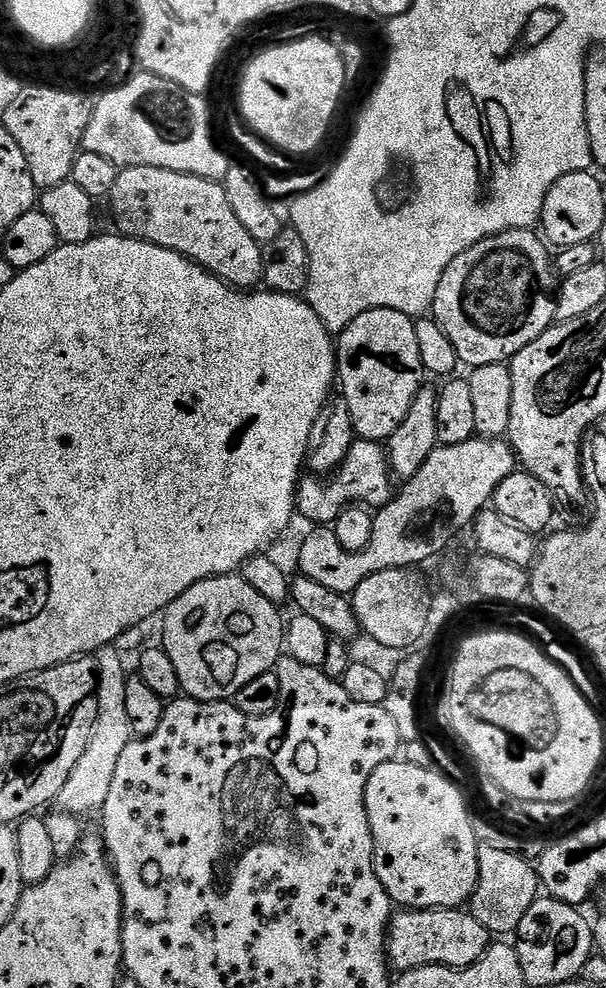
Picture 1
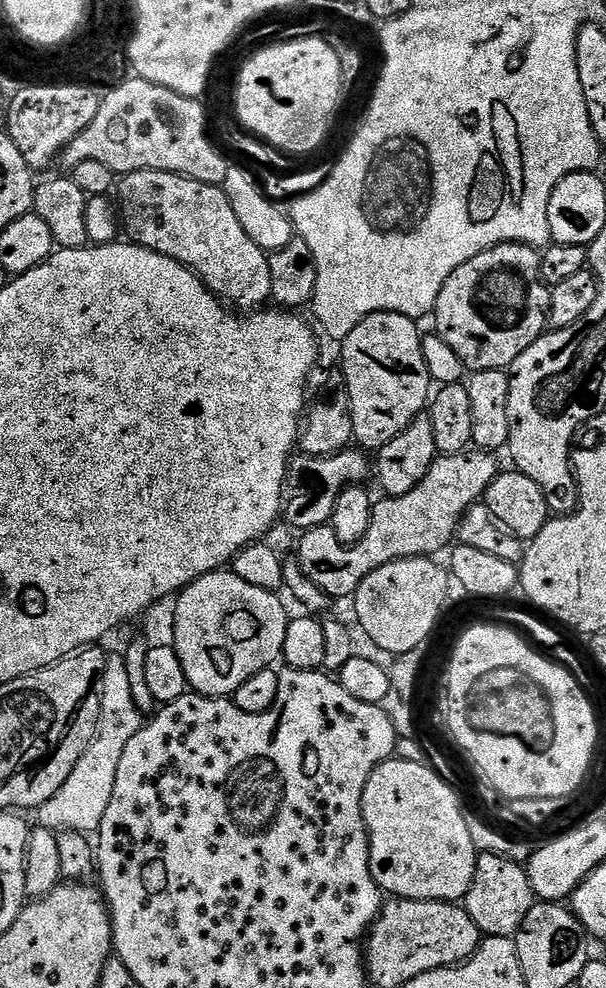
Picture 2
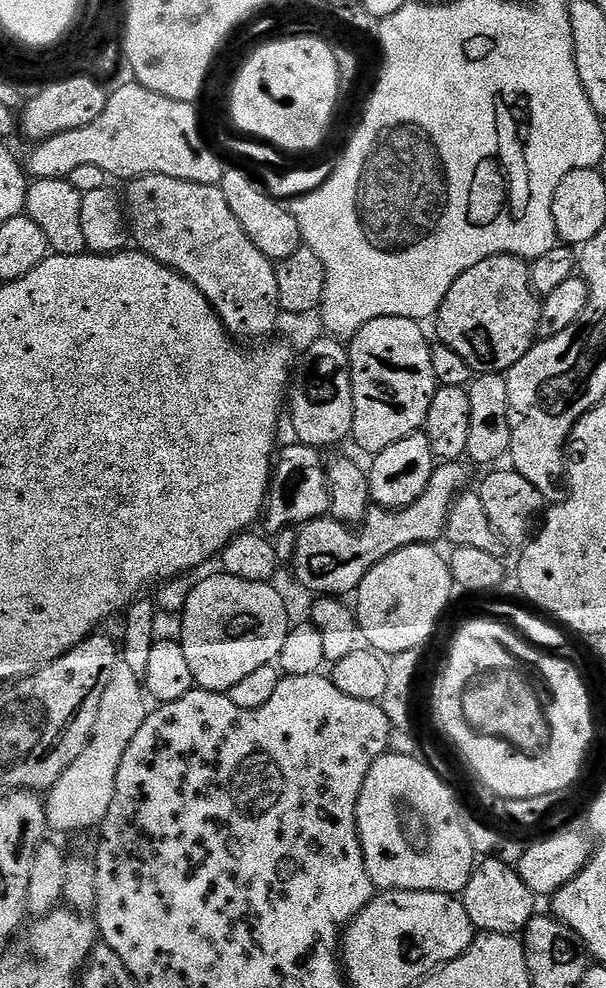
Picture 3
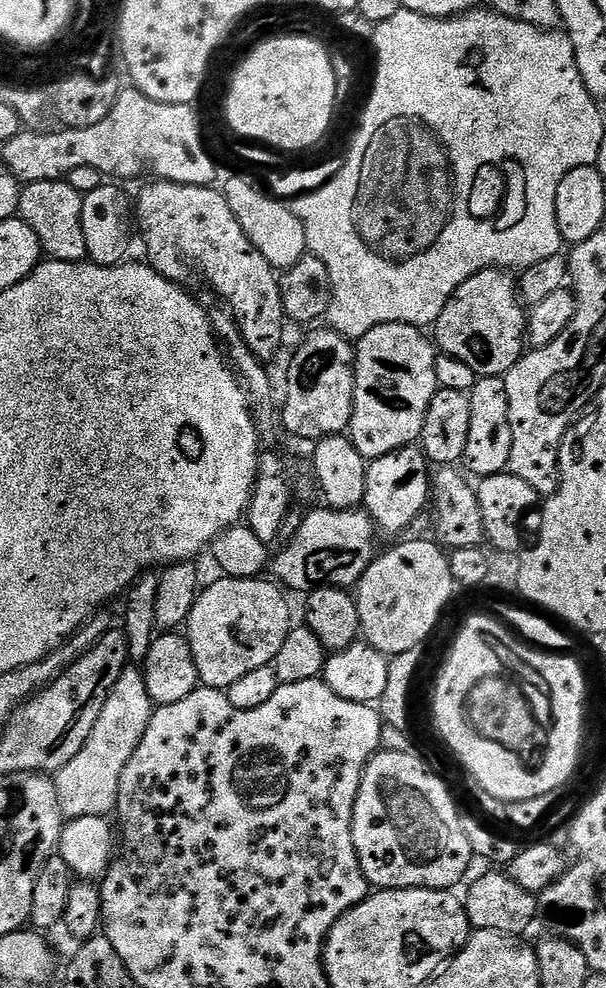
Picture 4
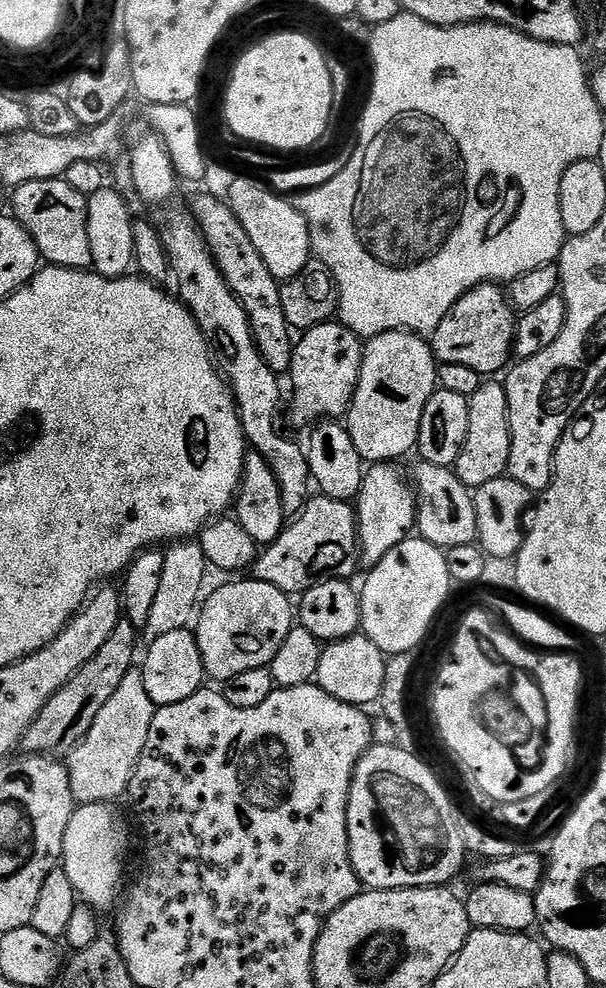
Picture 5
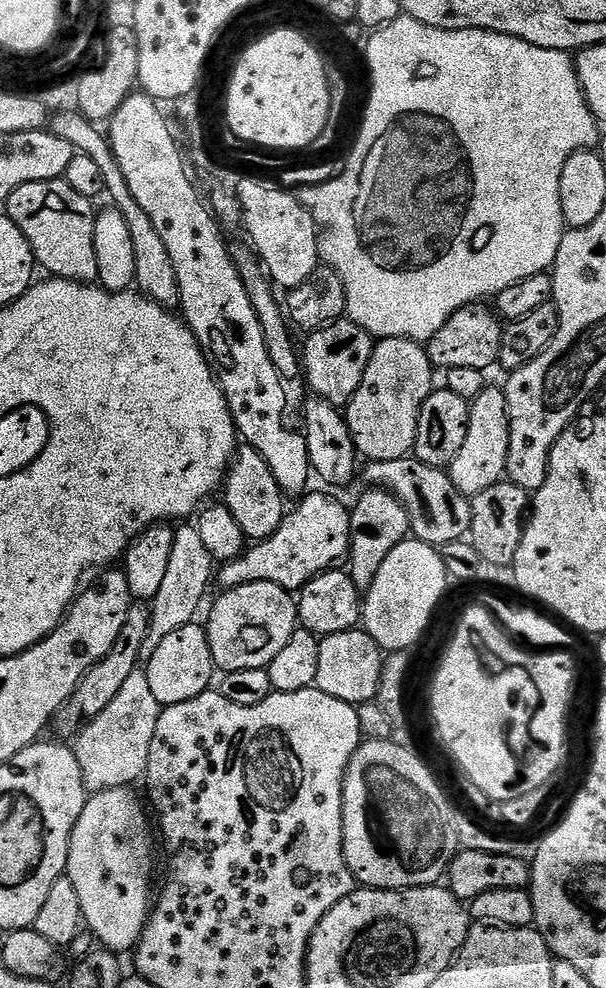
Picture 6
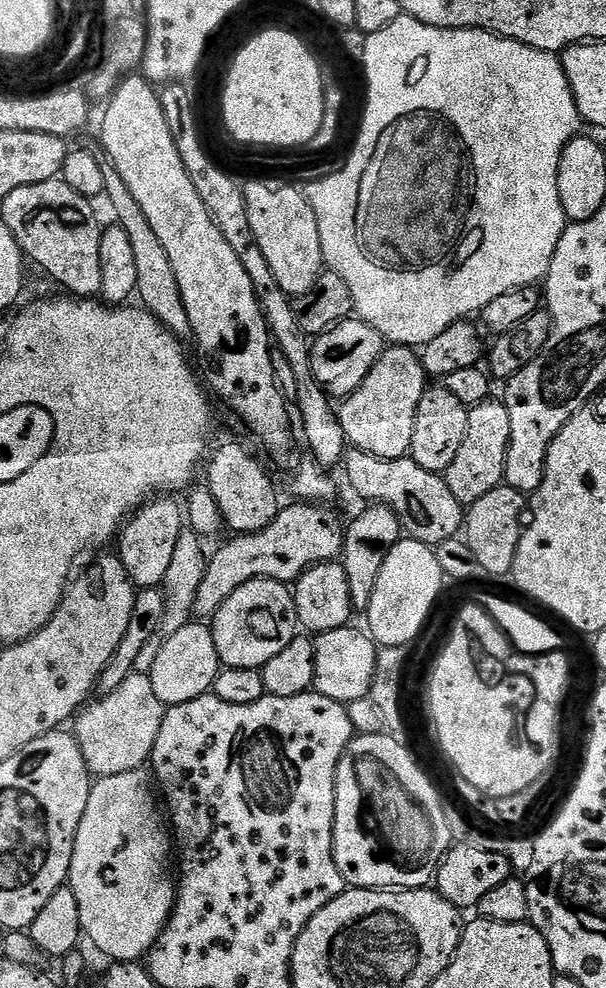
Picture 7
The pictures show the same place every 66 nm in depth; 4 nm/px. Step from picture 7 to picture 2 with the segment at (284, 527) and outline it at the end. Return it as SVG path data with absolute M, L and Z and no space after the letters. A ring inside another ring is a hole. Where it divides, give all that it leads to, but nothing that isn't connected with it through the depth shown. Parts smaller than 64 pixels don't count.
M469 450L453 456L437 455L435 462L430 466L430 470L426 470L426 478L422 478L422 482L418 482L418 486L414 486L414 490L410 490L410 494L380 498L373 503L370 530L366 530L366 538L362 538L356 544L338 542L331 526L307 529L301 537L298 547L302 571L329 598L335 598L335 596L351 597L367 576L374 574L374 570L378 570L390 562L416 557L435 557L435 552L442 551L444 547L447 549L457 539L460 523L466 514L466 510L470 510L470 506L481 503L490 482L494 482L498 465L492 456L495 455L488 450Z

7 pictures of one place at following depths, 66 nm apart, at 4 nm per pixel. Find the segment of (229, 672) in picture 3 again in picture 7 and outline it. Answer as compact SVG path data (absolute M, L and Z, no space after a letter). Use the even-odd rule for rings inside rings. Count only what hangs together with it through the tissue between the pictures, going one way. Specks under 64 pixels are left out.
M251 580L246 586L238 586L211 617L210 627L224 668L263 668L274 654L286 650L298 634L296 607L289 585L276 580Z

